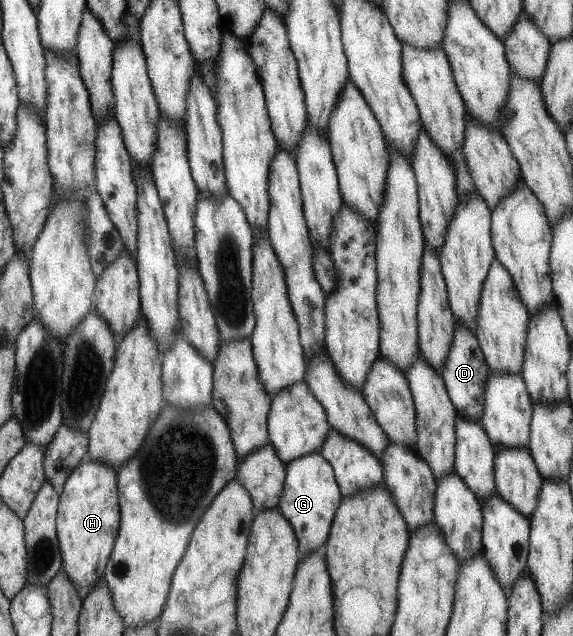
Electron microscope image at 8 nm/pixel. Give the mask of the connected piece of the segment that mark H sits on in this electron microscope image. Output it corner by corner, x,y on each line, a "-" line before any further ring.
96,460
80,461
58,491
55,531
64,576
83,597
103,578
104,567
119,527
116,471

